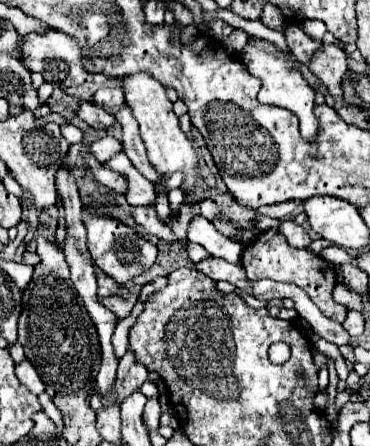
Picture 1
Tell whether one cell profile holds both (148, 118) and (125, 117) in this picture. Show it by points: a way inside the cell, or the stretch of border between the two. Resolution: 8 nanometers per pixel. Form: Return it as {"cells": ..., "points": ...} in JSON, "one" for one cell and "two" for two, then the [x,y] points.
{"cells":"two","points":[[125,105],[131,108],[135,119],[138,121],[140,136],[143,140],[148,160],[151,162],[152,168],[160,176]]}

